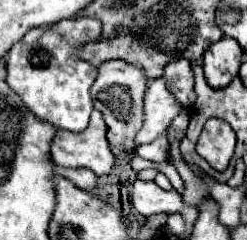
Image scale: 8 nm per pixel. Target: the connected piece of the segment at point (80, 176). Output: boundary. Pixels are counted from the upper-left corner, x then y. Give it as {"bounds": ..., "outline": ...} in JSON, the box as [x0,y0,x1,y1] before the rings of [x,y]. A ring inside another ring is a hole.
{"bounds":[56,167,98,191],"outline":[[[56,167],[56,175],[70,179],[76,187],[80,187],[80,189],[84,189],[84,191],[94,189],[94,187],[96,187],[96,181],[98,181],[98,177],[96,177],[90,169],[84,169],[84,167],[80,167],[80,169]]]}

